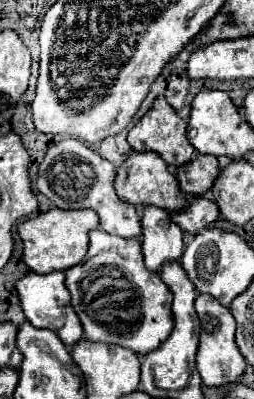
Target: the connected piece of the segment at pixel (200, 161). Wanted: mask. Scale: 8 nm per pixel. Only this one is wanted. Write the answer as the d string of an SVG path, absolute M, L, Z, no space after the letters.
M195 155L195 159L181 169L177 169L177 181L181 189L191 197L201 197L207 193L215 179L219 177L219 161L213 155Z

